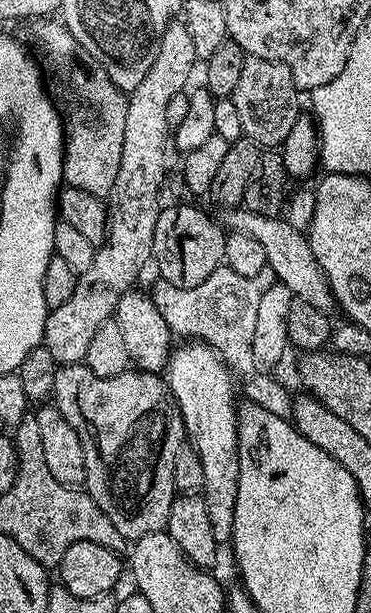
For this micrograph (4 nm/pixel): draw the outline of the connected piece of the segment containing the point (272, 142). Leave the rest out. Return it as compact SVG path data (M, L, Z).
M246 57L243 73L239 73L235 93L231 96L235 109L239 112L244 138L250 139L262 149L280 148L287 133L291 133L291 128L295 126L299 114L297 95L299 89L290 67L279 61L267 61L263 57Z

